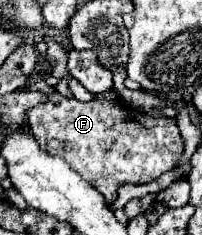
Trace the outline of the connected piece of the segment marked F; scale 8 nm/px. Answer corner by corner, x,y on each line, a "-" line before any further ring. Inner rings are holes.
115,88
107,90
107,94
95,94
89,102
79,102
75,96
65,98
57,90
51,90
45,94
45,102
27,112
27,122
39,144
47,152
65,158
81,178
85,178
97,192
105,196
107,204
113,204
117,200
117,190
121,184
149,184
163,172
173,170
185,150
181,132
173,118
149,116
131,106
125,106

